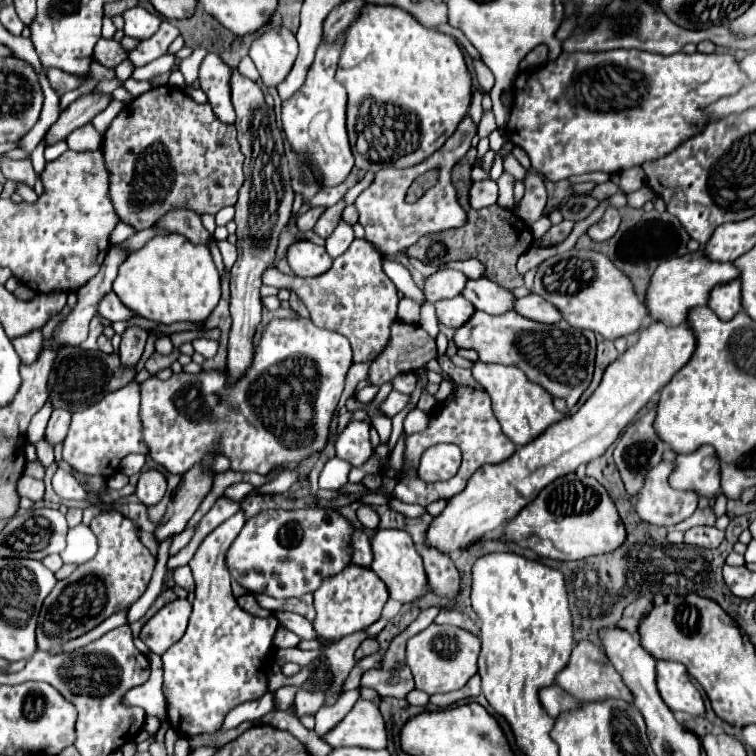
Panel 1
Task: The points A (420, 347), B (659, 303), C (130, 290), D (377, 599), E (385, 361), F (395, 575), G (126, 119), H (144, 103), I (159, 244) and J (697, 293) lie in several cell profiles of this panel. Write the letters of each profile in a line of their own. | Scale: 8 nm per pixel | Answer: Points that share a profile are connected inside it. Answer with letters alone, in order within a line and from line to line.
A E
B J
C I
D
F
G H

